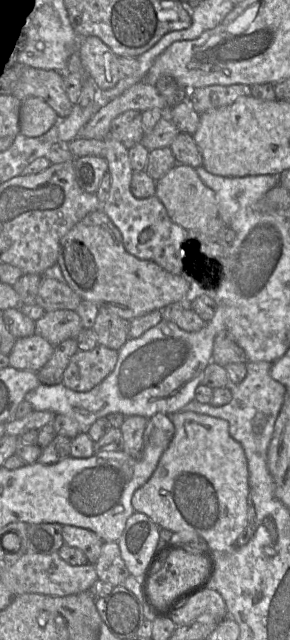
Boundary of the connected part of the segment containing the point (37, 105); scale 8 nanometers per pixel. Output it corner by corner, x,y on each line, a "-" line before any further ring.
27,97
22,100
19,114
20,134
28,137
38,137
45,134
59,117
43,99

